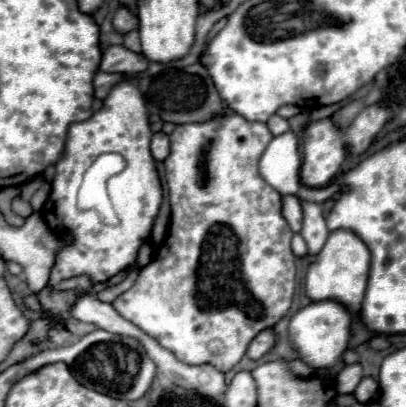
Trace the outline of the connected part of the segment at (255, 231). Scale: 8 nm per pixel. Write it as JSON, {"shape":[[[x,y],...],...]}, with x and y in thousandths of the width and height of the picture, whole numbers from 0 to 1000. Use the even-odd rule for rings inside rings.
{"shape":[[[567,270],[557,275],[557,285],[542,285],[537,295],[517,295],[507,305],[433,310],[433,319],[419,329],[419,383],[404,393],[404,413],[409,413],[409,452],[414,452],[414,486],[419,486],[424,526],[419,526],[419,570],[414,570],[404,629],[379,634],[360,658],[350,658],[330,703],[315,717],[296,722],[276,747],[300,781],[310,781],[330,801],[340,801],[350,816],[360,816],[365,826],[389,835],[394,850],[419,860],[453,894],[522,894],[542,914],[567,909],[606,870],[616,835],[635,816],[675,801],[695,776],[704,776],[704,767],[719,747],[724,703],[729,703],[729,688],[724,688],[729,683],[729,649],[724,649],[724,624],[714,614],[714,590],[719,590],[724,570],[714,570],[704,541],[695,541],[690,477],[675,472],[675,462],[665,462],[665,452],[655,452],[635,423],[635,393],[670,339],[675,334],[665,329],[655,305],[601,295]],[[571,752],[581,752],[581,767],[557,767]]]}

